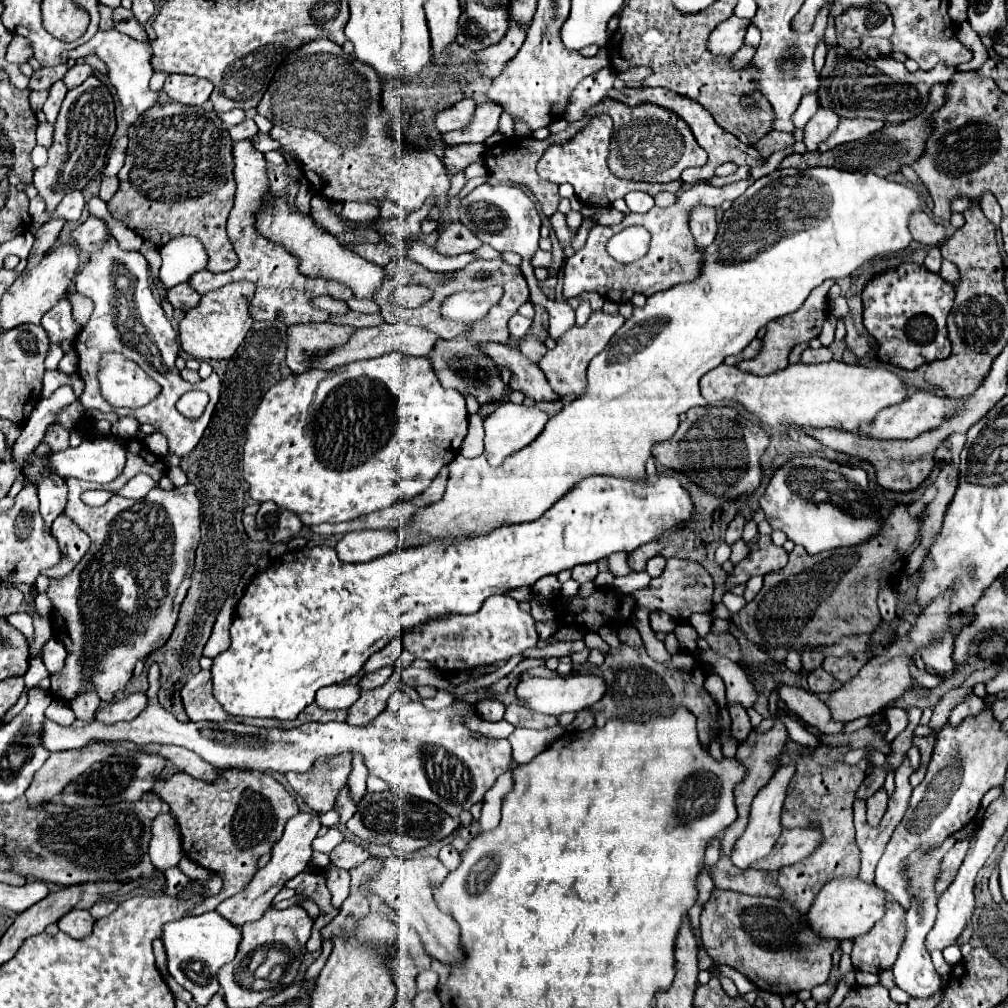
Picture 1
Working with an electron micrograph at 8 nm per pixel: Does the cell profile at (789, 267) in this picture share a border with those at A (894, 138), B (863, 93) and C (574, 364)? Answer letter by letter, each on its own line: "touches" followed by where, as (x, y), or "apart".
A: touches (836, 168)
B: apart
C: touches (595, 356)

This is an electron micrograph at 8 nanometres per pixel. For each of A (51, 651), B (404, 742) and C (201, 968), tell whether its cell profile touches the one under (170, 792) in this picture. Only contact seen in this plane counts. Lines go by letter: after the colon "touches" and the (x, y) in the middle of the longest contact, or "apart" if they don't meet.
A: apart
B: touches (244, 767)
C: touches (201, 913)

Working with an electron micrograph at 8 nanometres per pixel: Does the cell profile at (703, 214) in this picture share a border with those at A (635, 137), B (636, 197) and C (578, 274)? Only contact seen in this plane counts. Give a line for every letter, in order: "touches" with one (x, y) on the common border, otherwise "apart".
A: apart
B: apart
C: touches (689, 225)

